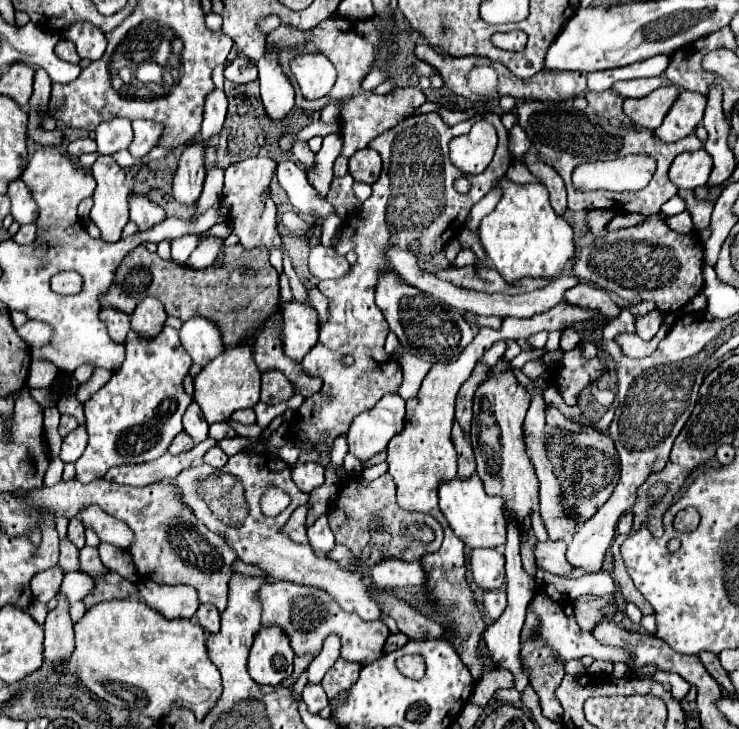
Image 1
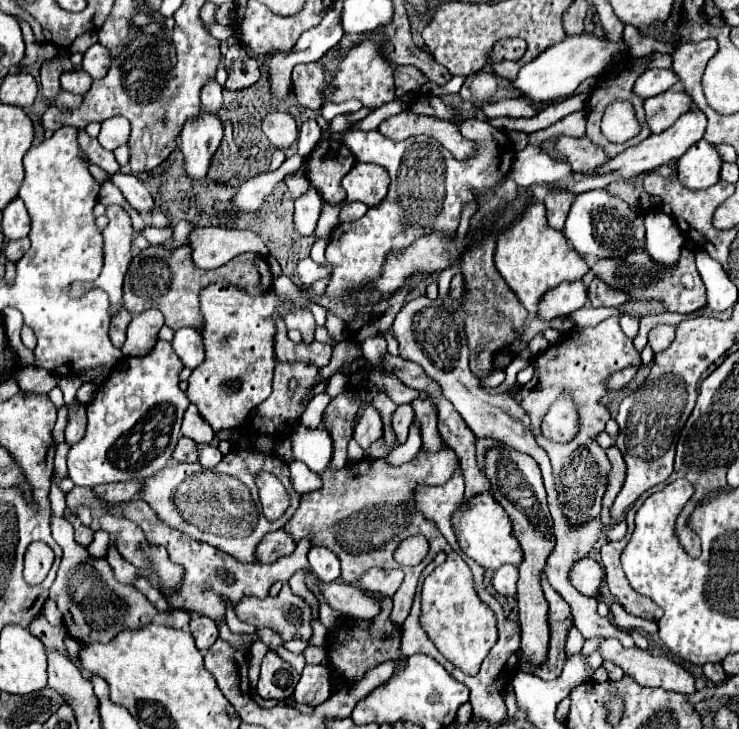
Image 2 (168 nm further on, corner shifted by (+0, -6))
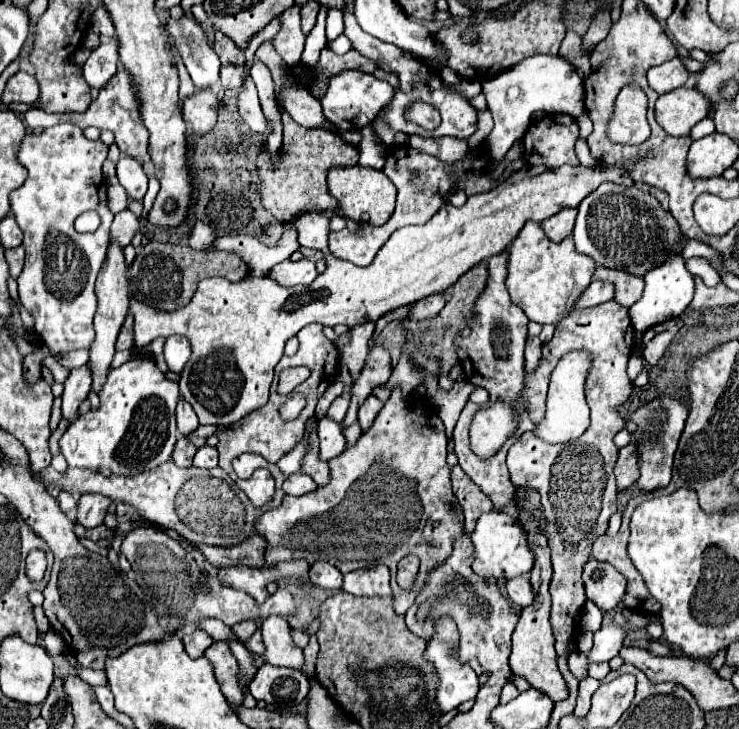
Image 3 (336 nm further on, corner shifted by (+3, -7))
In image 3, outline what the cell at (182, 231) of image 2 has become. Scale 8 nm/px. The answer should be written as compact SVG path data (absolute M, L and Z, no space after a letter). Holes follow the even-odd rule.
M194 222L192 230L190 230L190 236L188 236L190 246L192 246L194 250L204 250L204 248L208 248L214 238L216 238L216 234L214 234L212 228L210 228L208 224L204 224L204 222Z

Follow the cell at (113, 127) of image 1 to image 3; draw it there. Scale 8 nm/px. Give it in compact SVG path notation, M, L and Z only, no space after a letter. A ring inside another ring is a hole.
M56 124L46 128L42 134L28 134L18 150L20 164L28 170L26 182L10 194L12 214L23 231L22 245L25 248L25 263L22 274L18 276L18 296L22 306L34 318L34 332L42 346L50 350L52 356L70 352L70 350L90 350L94 342L94 314L98 298L94 292L96 274L106 258L106 242L110 234L112 212L106 202L106 182L102 176L102 162L108 156L108 146L102 140L86 140L82 130L74 124ZM96 210L102 224L92 234L80 234L74 230L74 220L86 212Z

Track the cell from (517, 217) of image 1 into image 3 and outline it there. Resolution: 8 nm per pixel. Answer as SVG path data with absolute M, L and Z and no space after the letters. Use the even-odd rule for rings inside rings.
M526 222L520 234L508 248L508 276L506 288L516 306L538 324L558 324L570 310L580 292L590 284L594 274L594 260L574 250L572 238L550 242L536 222Z

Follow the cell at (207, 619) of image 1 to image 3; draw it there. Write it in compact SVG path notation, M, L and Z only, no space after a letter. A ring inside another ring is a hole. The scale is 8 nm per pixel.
M196 628L194 632L186 634L186 636L182 638L182 642L184 642L186 652L188 652L190 658L200 658L200 656L204 654L204 650L206 650L214 640L212 640L204 630Z

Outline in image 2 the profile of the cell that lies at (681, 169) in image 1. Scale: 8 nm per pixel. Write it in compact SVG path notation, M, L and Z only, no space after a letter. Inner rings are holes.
M701 139L679 161L679 181L689 189L707 189L719 181L723 165L715 145Z

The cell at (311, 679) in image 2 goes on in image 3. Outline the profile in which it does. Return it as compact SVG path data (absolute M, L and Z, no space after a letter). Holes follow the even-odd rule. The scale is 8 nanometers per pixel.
M270 616L264 620L262 628L262 638L266 644L266 656L264 660L274 666L284 666L284 668L294 668L302 672L302 662L304 654L302 650L294 644L290 636L290 626L284 618L280 616Z

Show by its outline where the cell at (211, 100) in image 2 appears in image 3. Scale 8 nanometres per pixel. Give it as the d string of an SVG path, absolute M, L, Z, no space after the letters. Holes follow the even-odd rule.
M188 16L168 22L170 34L176 40L176 48L184 60L184 66L196 86L196 90L212 88L218 82L220 60L208 46L204 30Z

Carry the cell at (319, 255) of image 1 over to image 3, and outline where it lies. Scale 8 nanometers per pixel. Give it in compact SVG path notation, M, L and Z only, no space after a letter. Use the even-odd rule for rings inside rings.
M306 258L298 262L284 260L276 264L268 276L282 286L298 286L298 284L310 284L318 276L318 270L316 270L316 264Z

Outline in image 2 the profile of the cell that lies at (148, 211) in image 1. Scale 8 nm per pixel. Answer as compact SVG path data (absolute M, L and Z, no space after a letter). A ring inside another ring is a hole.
M119 171L111 177L111 181L123 191L125 199L131 203L133 209L137 209L139 213L149 213L153 209L153 199L151 199L147 187L135 175Z

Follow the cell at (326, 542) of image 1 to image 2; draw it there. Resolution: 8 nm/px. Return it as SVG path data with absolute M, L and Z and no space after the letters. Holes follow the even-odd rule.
M311 547L309 551L309 563L313 573L321 579L321 581L335 581L341 573L341 563L339 557L335 553L325 551L323 547Z

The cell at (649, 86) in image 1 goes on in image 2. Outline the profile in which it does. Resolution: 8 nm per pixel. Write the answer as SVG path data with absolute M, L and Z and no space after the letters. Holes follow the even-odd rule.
M647 69L635 83L635 93L641 97L655 97L667 89L671 89L679 77L673 73L673 69Z

